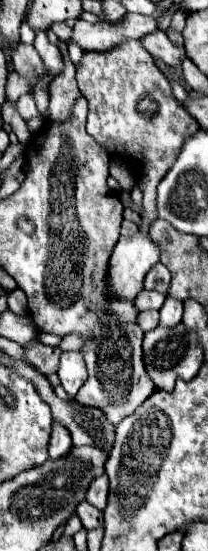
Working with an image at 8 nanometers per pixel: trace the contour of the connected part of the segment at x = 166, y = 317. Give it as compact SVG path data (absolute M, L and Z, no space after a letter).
M166 298L164 306L160 308L160 324L166 328L178 326L182 320L182 302L174 298Z

